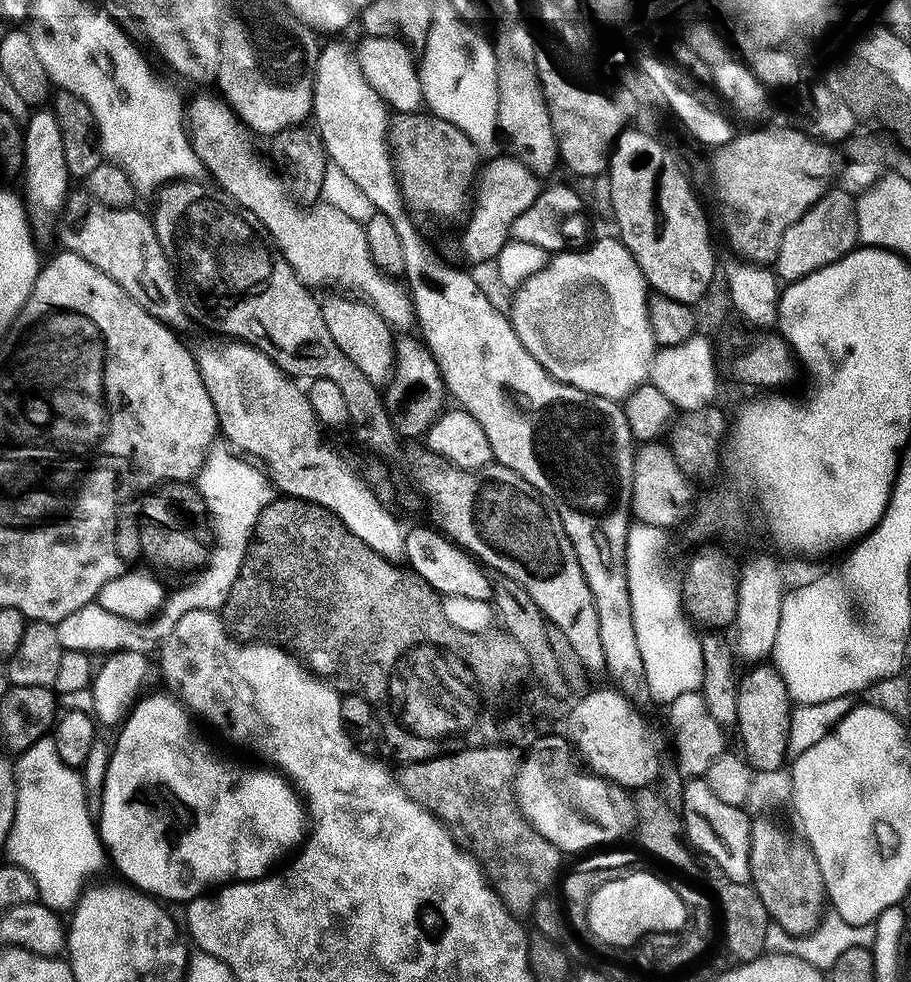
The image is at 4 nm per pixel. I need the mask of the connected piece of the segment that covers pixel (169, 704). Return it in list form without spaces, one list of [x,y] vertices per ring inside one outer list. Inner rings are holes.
[[[156,692],[153,696],[145,695],[143,698],[137,699],[134,707],[127,713],[126,719],[119,725],[118,731],[120,731],[120,737],[116,740],[116,745],[112,748],[112,757],[108,760],[108,769],[104,772],[104,789],[100,792],[100,816],[98,812],[98,831],[100,833],[100,839],[102,841],[103,847],[106,849],[107,855],[116,863],[116,868],[121,872],[123,879],[127,881],[131,887],[153,897],[159,898],[161,901],[169,902],[168,900],[181,900],[181,902],[187,902],[193,900],[195,896],[201,895],[205,890],[211,889],[213,886],[223,886],[229,882],[251,882],[258,880],[269,875],[268,867],[279,858],[283,852],[291,853],[293,849],[297,847],[305,839],[306,836],[306,805],[299,792],[296,791],[295,787],[279,771],[273,770],[268,766],[259,766],[260,768],[243,768],[240,764],[235,764],[232,760],[223,760],[202,737],[196,733],[196,728],[192,725],[193,717],[190,715],[187,708],[180,703],[179,699],[175,695],[167,694],[168,696],[163,696],[162,693]],[[224,840],[237,840],[240,843],[240,848],[235,848],[232,844],[227,844]],[[256,844],[260,848],[264,848],[264,852],[256,852]]]

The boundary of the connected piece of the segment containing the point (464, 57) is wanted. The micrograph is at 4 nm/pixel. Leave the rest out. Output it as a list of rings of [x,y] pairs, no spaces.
[[[447,6],[437,7],[424,47],[418,56],[421,94],[427,111],[458,126],[470,137],[477,153],[495,153],[496,127],[496,53],[469,25]]]

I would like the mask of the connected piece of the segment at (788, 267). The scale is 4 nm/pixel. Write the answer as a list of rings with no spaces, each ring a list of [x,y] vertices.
[[[840,186],[833,187],[782,234],[774,261],[775,275],[784,282],[801,280],[806,278],[806,274],[814,274],[814,270],[822,270],[822,266],[830,266],[830,262],[851,252],[856,243],[856,206],[853,193]]]

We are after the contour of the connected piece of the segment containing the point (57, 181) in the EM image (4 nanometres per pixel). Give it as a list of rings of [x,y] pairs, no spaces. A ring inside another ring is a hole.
[[[40,106],[23,125],[24,134],[24,162],[22,177],[24,176],[24,192],[22,204],[27,215],[36,220],[48,220],[57,215],[66,202],[65,193],[56,192],[64,183],[70,180],[66,170],[66,158],[62,158],[62,136],[54,114],[47,107]]]

